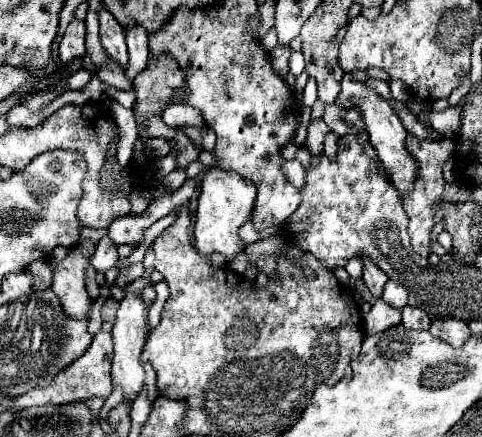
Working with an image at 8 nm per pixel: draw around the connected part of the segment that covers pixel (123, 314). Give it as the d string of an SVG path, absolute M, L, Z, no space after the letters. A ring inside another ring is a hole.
M125 288L125 296L123 296L123 300L119 300L119 310L117 310L117 316L115 316L115 322L113 322L113 330L111 330L113 344L115 344L113 372L111 374L113 374L113 382L123 388L123 394L125 394L127 400L137 398L137 394L141 392L143 386L147 386L151 400L157 398L155 370L149 362L141 360L143 346L145 346L145 340L147 340L147 312L149 312L149 306L141 298L141 294Z

